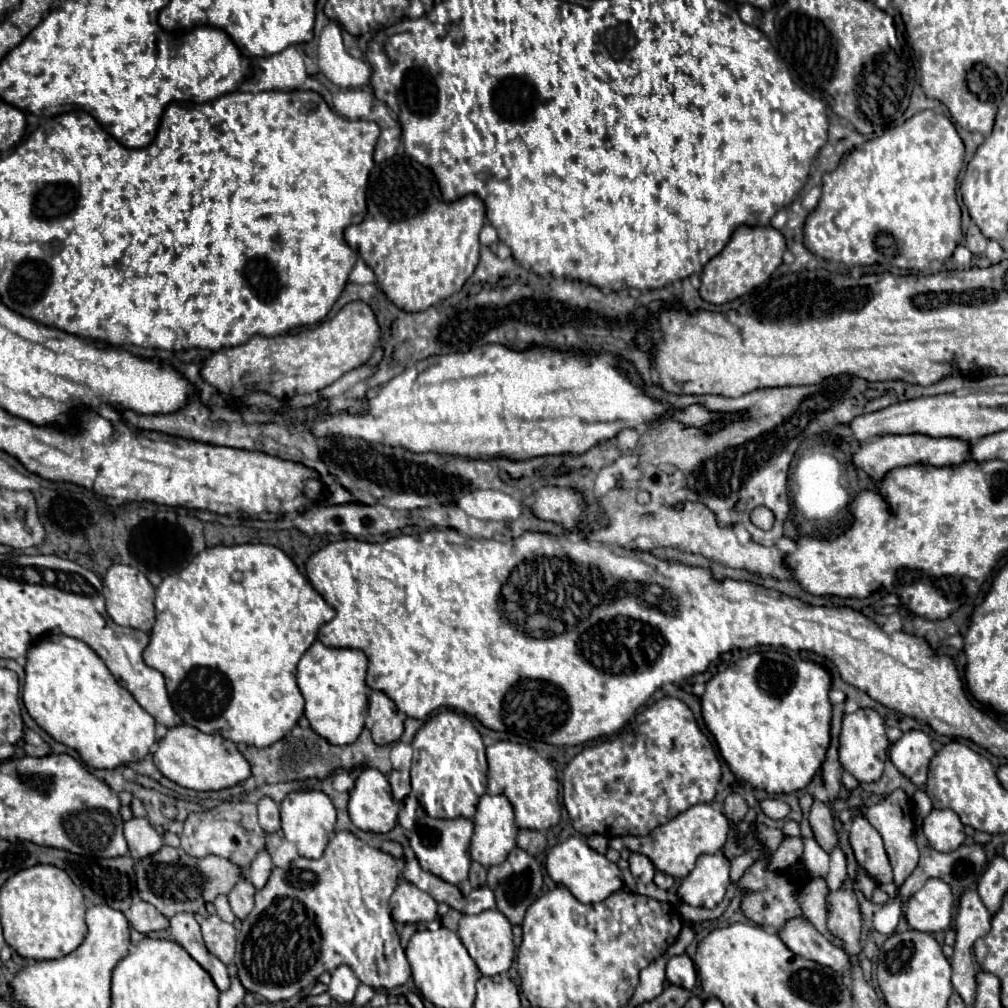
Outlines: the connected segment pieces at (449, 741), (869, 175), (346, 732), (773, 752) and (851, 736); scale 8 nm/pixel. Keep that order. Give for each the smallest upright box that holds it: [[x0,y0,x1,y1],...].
[[411,712,487,818],[805,110,965,270],[297,640,369,744],[703,652,831,794],[839,708,889,782]]

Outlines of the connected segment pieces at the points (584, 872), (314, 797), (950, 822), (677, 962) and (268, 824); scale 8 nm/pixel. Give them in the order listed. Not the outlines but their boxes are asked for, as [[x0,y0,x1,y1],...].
[[547,836,623,904],[281,790,335,858],[923,808,965,852],[665,954,697,990],[259,798,279,832]]

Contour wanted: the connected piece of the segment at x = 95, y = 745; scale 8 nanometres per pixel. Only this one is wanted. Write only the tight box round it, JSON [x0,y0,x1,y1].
[23,636,155,770]

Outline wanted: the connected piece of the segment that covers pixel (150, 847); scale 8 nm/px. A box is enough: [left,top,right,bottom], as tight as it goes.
[125,818,163,860]

